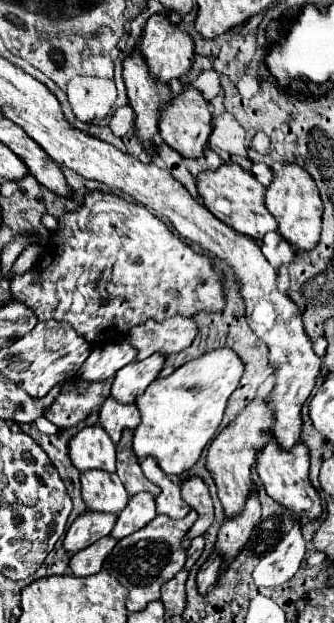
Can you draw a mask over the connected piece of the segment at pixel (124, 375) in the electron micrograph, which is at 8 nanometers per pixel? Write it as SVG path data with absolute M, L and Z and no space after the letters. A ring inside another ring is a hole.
M155 353L143 361L131 361L129 365L121 367L115 373L111 395L119 403L135 403L135 399L141 397L141 393L145 393L147 385L151 385L151 381L157 379L159 371L163 369L163 363L165 355Z

